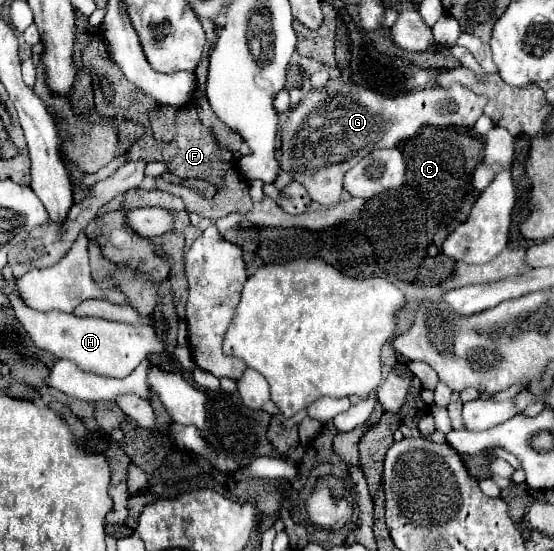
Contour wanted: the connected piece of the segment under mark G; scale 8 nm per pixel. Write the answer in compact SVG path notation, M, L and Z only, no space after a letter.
M330 79L322 91L294 89L290 103L290 117L282 125L282 169L306 187L312 201L336 205L342 195L344 173L366 157L366 153L380 147L394 147L400 141L414 137L424 125L472 127L482 115L486 97L480 97L462 85L452 85L390 99L370 89Z

